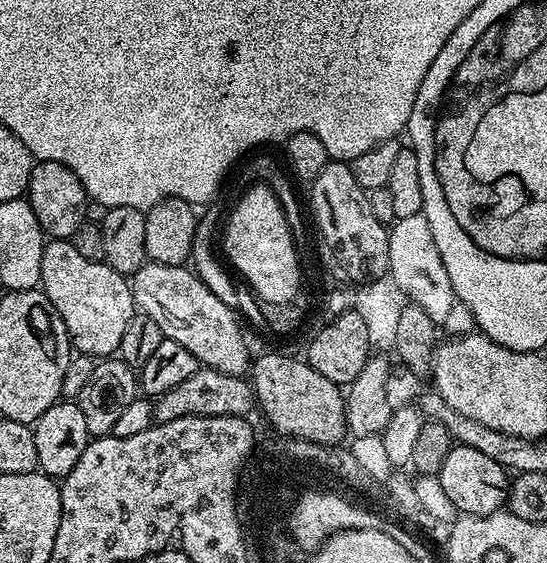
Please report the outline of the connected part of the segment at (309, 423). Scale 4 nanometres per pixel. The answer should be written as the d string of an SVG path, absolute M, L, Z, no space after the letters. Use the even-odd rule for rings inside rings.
M284 352L265 353L254 360L251 365L251 384L259 409L265 412L265 417L278 429L277 433L286 437L297 437L299 440L314 441L325 446L336 446L341 436L346 436L345 399L342 390L331 379L323 379L319 371L315 371L305 363L289 358Z

